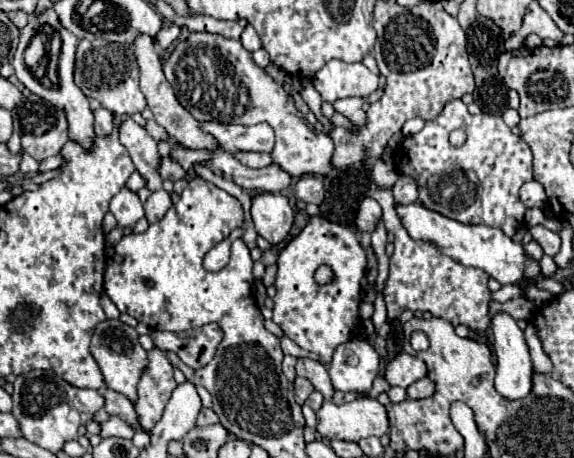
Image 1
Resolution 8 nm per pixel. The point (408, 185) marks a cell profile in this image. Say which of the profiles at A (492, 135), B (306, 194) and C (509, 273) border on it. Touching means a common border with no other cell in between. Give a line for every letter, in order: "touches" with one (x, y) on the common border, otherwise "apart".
A: touches (416, 181)
B: apart
C: touches (407, 204)

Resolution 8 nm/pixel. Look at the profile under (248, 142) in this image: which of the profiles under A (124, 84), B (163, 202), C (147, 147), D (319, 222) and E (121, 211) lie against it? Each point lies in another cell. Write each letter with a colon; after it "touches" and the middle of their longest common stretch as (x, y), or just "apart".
A: apart
B: apart
C: apart
D: apart
E: apart

